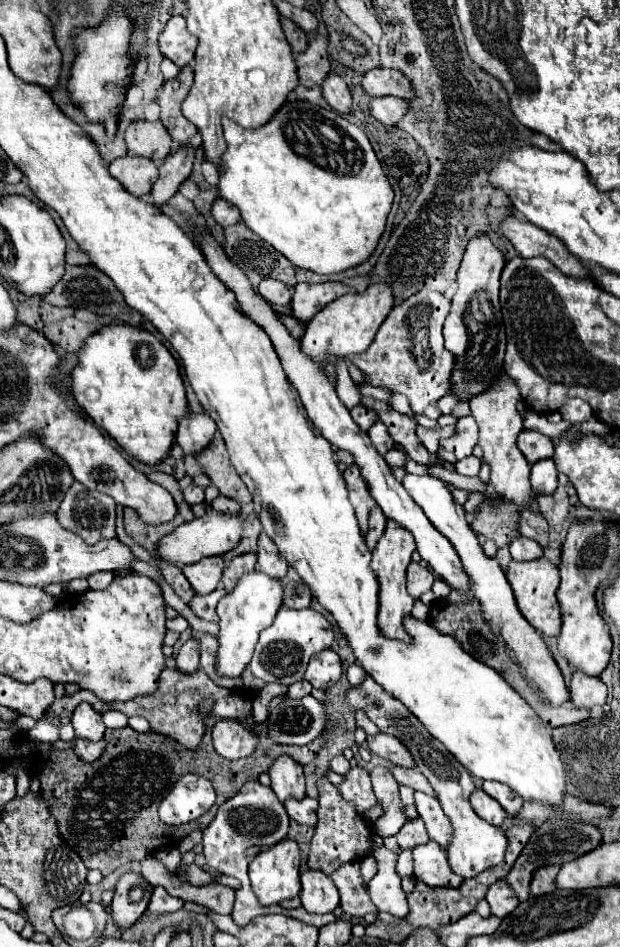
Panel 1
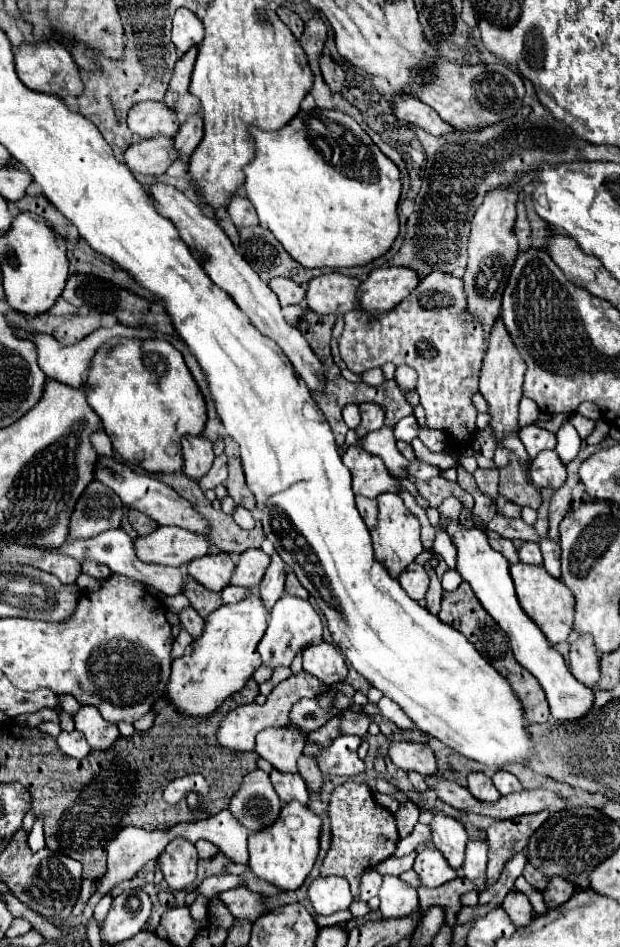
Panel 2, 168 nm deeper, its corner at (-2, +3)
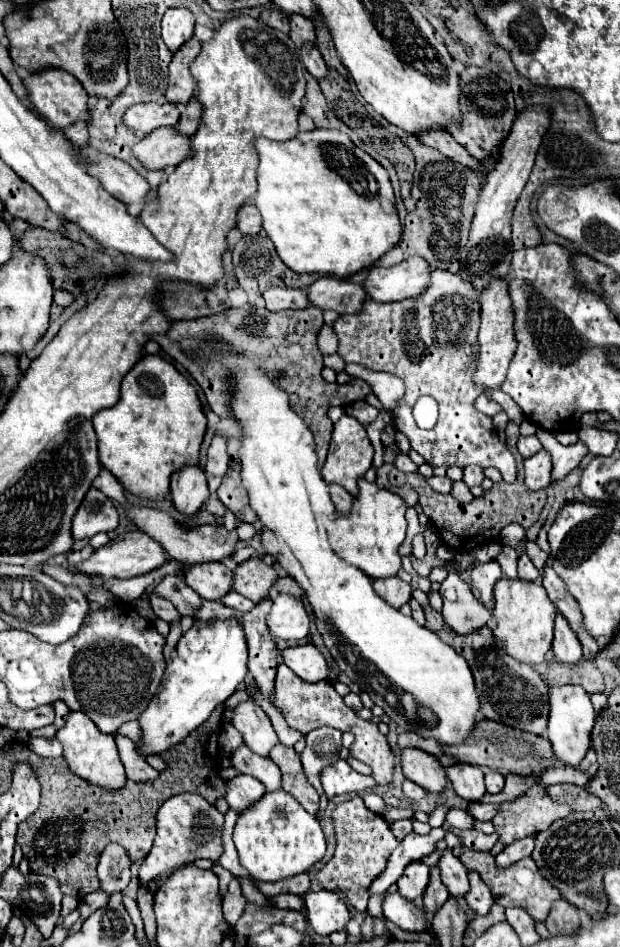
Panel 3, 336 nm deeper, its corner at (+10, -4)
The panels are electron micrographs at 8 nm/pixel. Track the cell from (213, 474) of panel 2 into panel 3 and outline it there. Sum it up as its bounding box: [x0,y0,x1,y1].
[206,435,228,477]

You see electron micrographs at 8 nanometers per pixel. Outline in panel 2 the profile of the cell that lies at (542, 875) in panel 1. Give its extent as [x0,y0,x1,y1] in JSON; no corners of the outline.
[542,876,574,908]

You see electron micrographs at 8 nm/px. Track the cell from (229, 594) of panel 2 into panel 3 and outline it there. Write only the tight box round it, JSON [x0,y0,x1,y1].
[222,591,256,613]

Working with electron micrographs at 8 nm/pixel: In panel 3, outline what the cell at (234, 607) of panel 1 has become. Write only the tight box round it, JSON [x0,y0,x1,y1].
[136,619,248,757]

